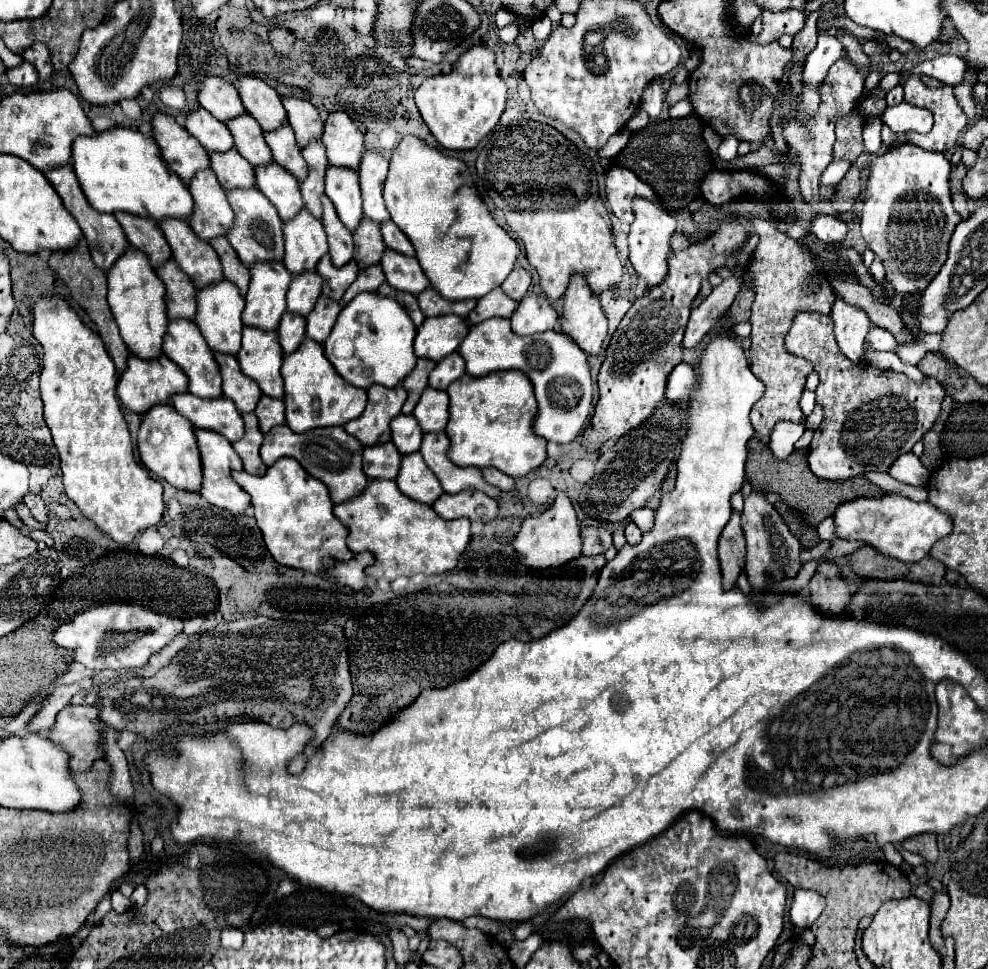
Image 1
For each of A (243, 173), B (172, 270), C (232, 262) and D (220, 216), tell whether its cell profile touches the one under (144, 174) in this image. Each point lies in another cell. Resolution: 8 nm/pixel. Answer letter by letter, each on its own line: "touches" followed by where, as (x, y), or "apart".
A: apart
B: apart
C: apart
D: touches (192, 200)

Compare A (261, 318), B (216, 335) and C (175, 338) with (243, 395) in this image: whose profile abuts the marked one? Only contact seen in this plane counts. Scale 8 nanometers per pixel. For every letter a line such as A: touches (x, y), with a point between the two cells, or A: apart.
A: apart
B: touches (225, 353)
C: touches (219, 372)

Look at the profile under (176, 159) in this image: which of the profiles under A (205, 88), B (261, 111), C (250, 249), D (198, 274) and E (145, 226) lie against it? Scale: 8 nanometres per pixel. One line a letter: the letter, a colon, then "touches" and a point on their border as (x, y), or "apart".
A: apart
B: apart
C: apart
D: apart
E: apart

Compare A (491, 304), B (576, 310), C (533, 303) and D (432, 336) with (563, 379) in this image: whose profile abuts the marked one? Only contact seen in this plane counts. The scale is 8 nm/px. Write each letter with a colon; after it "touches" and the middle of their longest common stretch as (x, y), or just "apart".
A: touches (490, 318)
B: touches (573, 341)
C: touches (527, 335)
D: touches (464, 337)

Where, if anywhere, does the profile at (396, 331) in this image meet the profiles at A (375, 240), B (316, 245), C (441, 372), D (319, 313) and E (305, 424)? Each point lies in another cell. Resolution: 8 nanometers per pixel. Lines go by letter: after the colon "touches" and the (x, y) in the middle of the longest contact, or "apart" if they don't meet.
A: apart
B: apart
C: apart
D: touches (334, 323)
E: touches (339, 373)

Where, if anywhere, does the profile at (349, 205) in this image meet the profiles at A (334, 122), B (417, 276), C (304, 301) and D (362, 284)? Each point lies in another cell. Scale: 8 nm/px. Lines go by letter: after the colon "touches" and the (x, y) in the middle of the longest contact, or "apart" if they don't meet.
A: touches (342, 167)
B: apart
C: apart
D: apart

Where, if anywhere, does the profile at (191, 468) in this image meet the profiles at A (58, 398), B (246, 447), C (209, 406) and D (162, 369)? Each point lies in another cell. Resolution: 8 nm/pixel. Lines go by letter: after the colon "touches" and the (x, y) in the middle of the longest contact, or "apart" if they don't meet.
A: touches (146, 469)
B: apart
C: touches (182, 415)
D: touches (155, 406)

